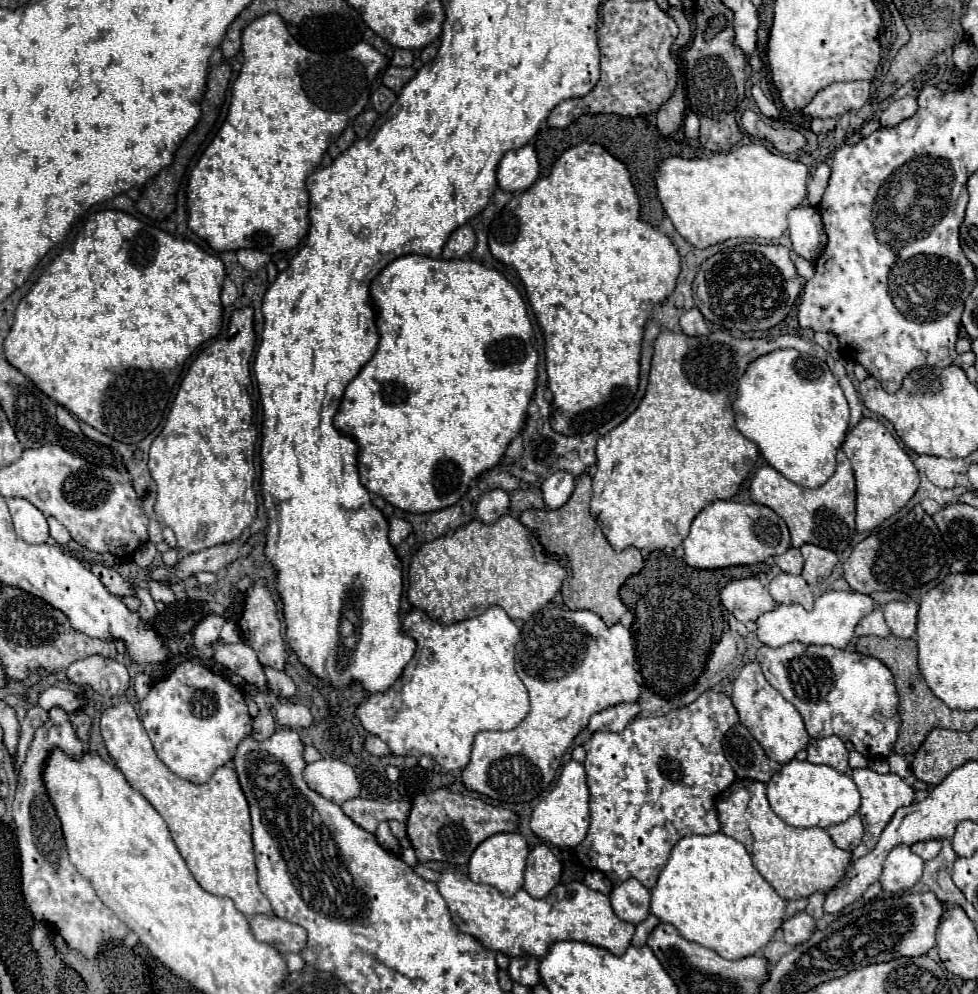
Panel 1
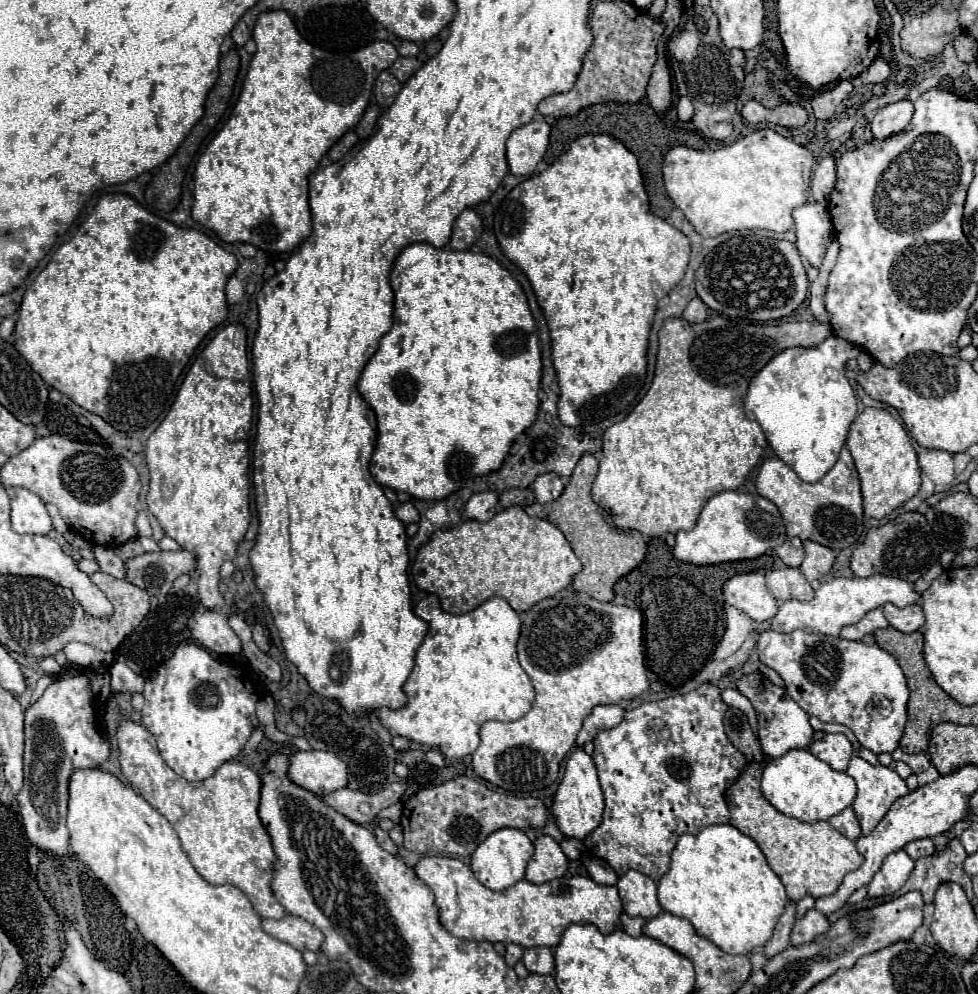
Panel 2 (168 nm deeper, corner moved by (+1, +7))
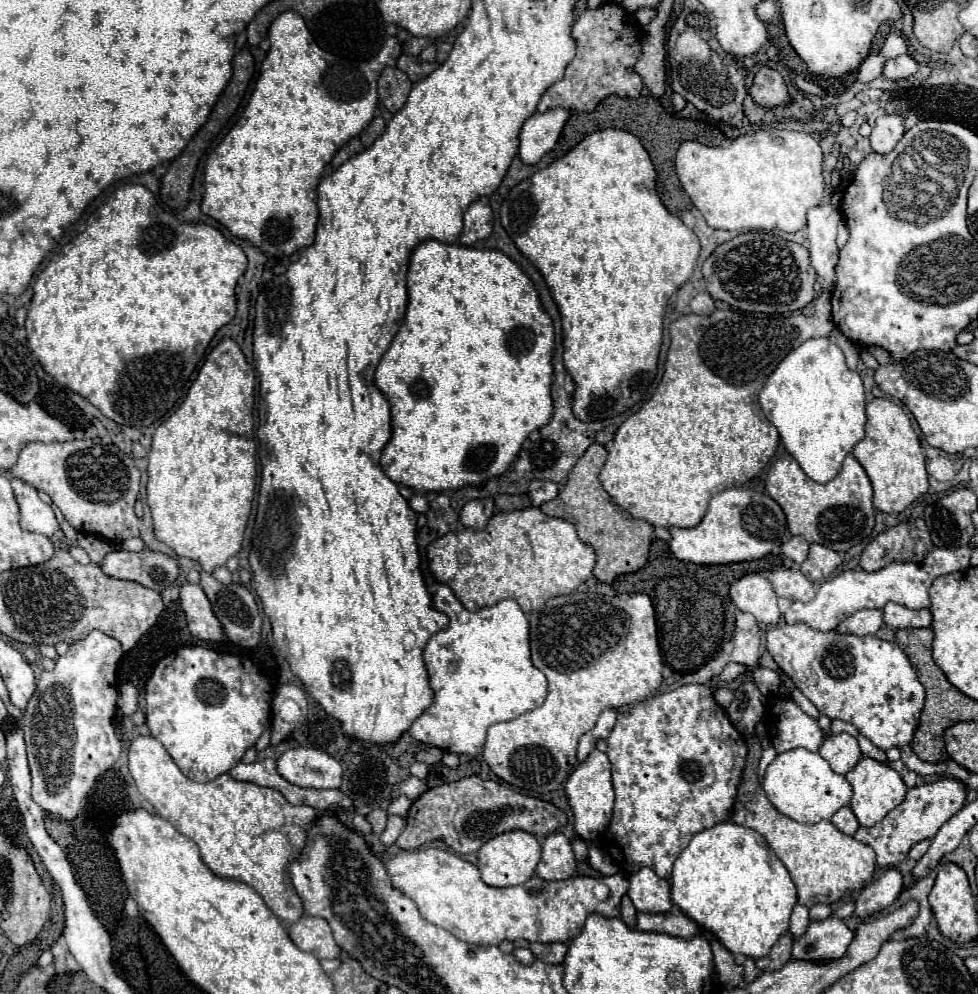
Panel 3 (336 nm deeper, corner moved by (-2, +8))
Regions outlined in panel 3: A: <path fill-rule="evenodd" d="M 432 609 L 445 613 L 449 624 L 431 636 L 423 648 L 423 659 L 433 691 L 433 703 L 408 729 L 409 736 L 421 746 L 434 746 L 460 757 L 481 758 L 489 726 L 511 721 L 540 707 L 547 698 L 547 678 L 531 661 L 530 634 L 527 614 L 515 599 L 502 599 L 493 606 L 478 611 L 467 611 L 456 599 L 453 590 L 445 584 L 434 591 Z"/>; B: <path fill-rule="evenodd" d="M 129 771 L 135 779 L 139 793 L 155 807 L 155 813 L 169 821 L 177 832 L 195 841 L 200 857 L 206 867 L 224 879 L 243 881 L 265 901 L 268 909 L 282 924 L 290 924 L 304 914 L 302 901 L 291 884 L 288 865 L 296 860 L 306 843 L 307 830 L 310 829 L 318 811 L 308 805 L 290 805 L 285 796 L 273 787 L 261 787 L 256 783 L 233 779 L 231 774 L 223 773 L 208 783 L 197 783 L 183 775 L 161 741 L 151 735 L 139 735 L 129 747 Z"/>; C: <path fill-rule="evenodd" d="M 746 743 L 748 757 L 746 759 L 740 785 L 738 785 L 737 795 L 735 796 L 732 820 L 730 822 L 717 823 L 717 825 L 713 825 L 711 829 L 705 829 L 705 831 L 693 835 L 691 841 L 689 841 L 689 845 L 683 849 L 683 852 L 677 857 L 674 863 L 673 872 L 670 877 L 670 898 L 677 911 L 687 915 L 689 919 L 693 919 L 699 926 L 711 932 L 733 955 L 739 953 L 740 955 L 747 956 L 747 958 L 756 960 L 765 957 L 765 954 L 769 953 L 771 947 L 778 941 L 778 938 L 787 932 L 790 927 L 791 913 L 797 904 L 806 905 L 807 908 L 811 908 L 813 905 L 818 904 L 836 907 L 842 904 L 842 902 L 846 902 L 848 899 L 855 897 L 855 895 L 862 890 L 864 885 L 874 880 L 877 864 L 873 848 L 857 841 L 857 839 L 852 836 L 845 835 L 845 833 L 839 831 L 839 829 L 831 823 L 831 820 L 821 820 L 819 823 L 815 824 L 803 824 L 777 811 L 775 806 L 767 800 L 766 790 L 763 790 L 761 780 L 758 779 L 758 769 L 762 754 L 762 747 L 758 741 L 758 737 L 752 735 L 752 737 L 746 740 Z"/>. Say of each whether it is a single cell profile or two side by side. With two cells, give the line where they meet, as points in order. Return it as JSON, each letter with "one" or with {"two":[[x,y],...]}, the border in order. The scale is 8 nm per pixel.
{"A":"one","B":"one","C":{"two":[[731,821],[752,828],[764,839],[788,872],[795,888],[798,903]]}}

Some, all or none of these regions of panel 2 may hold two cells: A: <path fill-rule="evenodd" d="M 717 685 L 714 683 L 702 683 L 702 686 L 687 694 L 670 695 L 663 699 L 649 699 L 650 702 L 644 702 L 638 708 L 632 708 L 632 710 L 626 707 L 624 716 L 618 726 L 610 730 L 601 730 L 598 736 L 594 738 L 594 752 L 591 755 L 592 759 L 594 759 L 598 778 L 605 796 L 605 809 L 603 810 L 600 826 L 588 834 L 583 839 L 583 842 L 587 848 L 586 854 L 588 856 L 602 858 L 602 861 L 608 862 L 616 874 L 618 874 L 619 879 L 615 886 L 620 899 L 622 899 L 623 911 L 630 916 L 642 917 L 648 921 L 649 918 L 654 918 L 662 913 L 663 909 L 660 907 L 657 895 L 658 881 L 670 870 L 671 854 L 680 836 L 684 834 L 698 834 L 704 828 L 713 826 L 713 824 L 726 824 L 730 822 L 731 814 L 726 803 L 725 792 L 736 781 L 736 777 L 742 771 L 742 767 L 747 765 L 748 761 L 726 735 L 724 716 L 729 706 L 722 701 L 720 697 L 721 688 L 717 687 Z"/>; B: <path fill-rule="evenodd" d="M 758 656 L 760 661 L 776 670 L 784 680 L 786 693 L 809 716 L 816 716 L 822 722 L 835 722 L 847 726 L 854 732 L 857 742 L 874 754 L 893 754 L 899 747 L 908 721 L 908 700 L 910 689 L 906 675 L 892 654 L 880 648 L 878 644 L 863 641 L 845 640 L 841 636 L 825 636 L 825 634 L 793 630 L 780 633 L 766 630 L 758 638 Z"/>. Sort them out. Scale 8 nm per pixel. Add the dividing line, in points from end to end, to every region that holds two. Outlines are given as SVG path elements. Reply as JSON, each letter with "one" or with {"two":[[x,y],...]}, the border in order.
{"A":{"two":[[619,877],[628,869],[637,869],[649,875],[657,883]]},"B":"one"}

